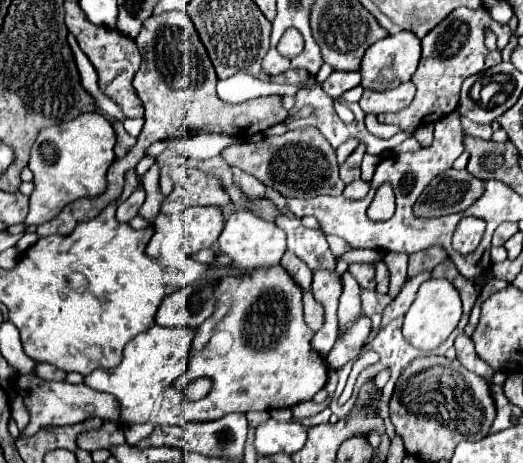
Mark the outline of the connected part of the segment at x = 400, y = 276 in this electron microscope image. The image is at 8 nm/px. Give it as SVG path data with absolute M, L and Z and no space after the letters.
M387 252L383 262L389 268L391 274L391 286L389 286L389 296L395 298L399 294L399 290L405 284L405 276L407 276L407 254L399 254L399 252Z

